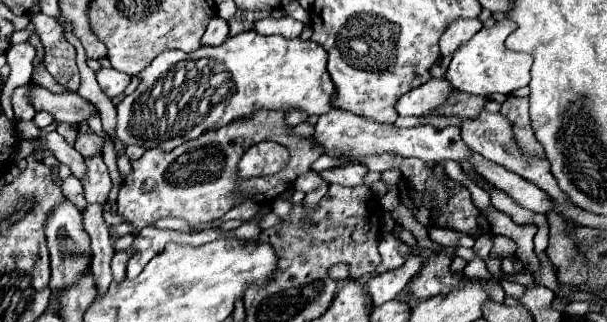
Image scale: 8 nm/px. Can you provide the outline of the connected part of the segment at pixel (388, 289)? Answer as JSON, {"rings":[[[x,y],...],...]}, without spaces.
{"rings":[[[411,256],[409,260],[405,260],[405,266],[397,268],[397,270],[383,272],[383,274],[371,278],[367,282],[367,288],[371,292],[373,304],[375,306],[381,306],[381,302],[387,302],[387,300],[397,298],[397,294],[409,284],[409,280],[417,272],[419,272],[419,258],[417,256]]]}

